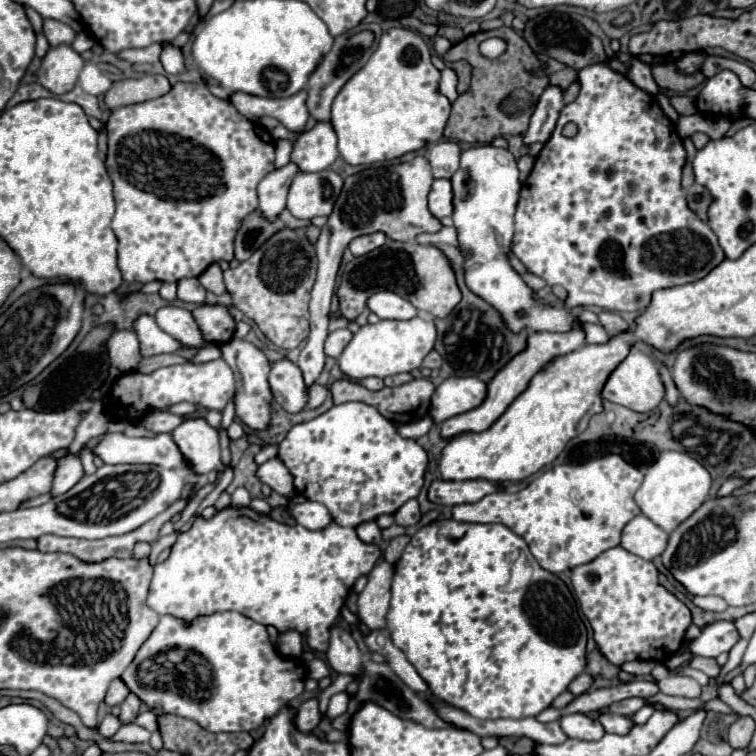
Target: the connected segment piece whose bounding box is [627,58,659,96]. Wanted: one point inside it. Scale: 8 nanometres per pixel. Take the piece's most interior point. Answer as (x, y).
(640, 74)

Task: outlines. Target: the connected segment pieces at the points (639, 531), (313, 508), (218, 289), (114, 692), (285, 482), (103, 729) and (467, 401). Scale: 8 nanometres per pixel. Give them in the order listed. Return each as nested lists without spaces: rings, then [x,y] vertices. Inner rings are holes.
[[[639,514],[625,526],[621,536],[621,546],[631,554],[637,554],[645,560],[653,560],[663,554],[667,540],[669,540],[667,532],[663,532],[647,516]]]
[[[307,500],[303,504],[293,504],[291,514],[307,530],[321,530],[321,528],[325,528],[327,524],[333,522],[329,510],[323,504],[311,502],[311,500]]]
[[[211,264],[201,276],[199,282],[203,284],[205,290],[213,292],[213,294],[223,294],[225,292],[225,282],[223,282],[223,270],[219,268],[219,264]]]
[[[113,680],[111,682],[111,686],[109,686],[109,690],[107,690],[107,696],[105,696],[105,704],[109,706],[109,708],[113,708],[113,706],[117,706],[117,704],[121,704],[125,698],[127,698],[127,694],[129,694],[129,690],[127,690],[127,686],[123,684],[123,680]]]
[[[271,458],[265,464],[261,464],[257,468],[257,478],[263,484],[271,486],[275,492],[283,494],[285,498],[293,498],[295,496],[291,474],[287,472],[287,468],[283,468],[283,462],[279,458]]]
[[[109,714],[109,716],[105,716],[103,718],[103,722],[99,724],[99,732],[103,734],[103,736],[113,736],[117,730],[121,728],[121,722],[119,722],[119,718],[115,718],[113,714]]]
[[[447,378],[437,386],[431,398],[431,418],[435,422],[445,422],[457,414],[477,408],[487,396],[487,384],[483,380],[469,378]]]

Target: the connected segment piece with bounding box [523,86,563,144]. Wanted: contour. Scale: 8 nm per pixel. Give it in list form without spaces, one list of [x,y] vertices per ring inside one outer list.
[[[547,86],[537,102],[533,116],[531,116],[529,130],[523,134],[525,144],[547,142],[557,124],[561,108],[563,108],[563,88]]]

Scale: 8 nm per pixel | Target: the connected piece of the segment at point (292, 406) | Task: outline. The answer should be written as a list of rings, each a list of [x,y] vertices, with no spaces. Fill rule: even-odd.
[[[279,360],[271,366],[269,384],[275,396],[275,402],[287,412],[295,414],[307,406],[309,394],[303,382],[303,372],[291,360]]]

